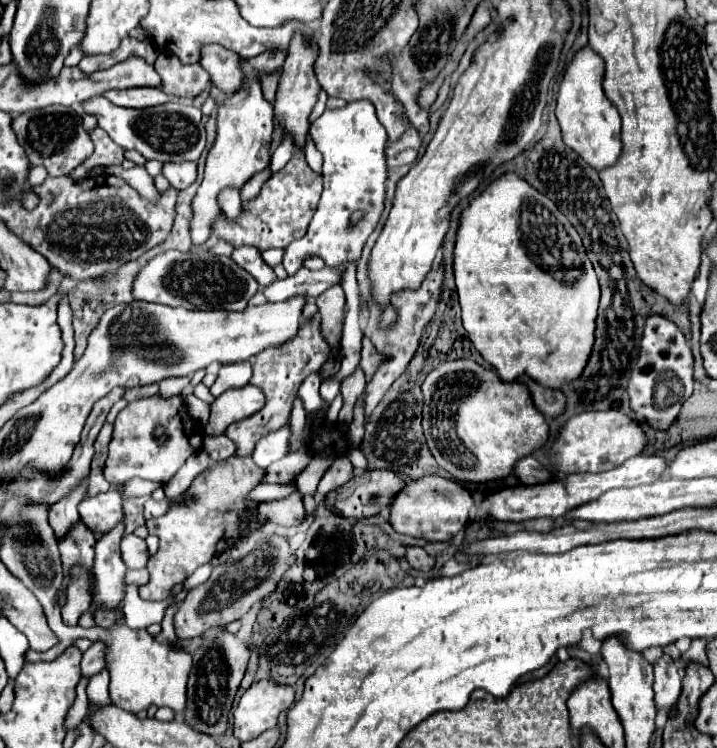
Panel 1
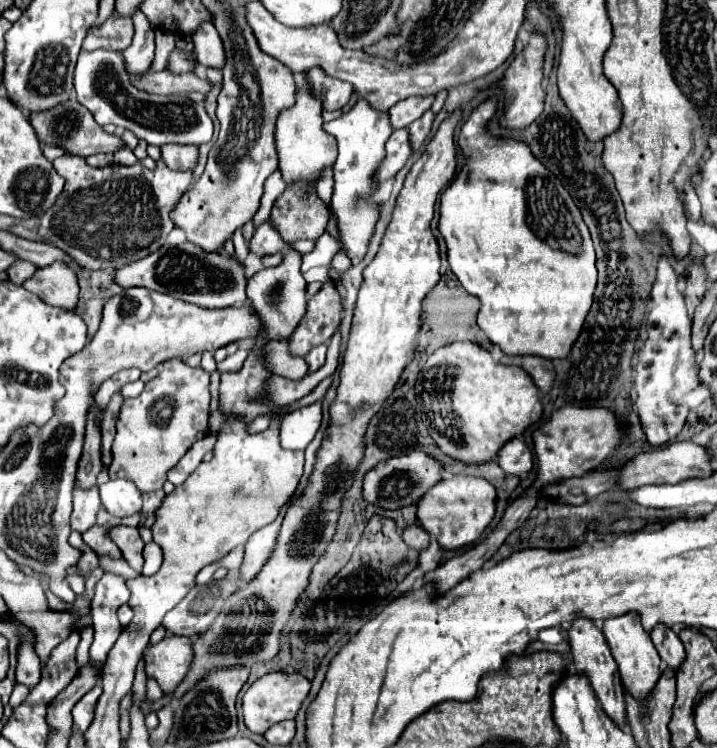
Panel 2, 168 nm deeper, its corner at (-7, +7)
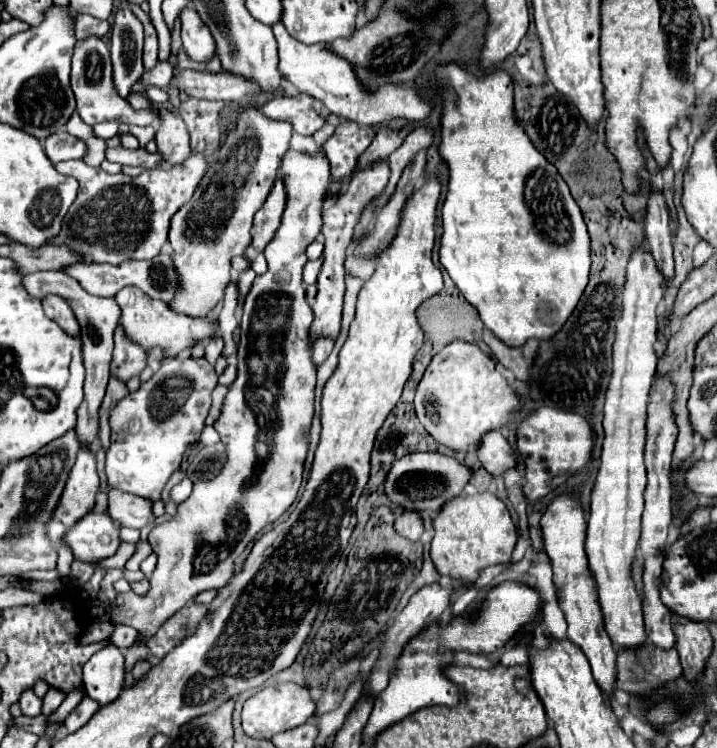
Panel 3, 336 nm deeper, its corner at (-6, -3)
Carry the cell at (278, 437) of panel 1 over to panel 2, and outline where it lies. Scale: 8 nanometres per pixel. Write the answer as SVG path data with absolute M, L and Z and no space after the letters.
M320 402L302 406L302 408L290 412L282 420L282 428L280 428L282 448L304 450L316 436L318 428L320 428L320 420L322 420L322 404Z

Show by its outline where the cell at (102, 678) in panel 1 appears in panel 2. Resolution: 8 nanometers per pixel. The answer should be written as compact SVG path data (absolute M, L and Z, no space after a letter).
M98 682L88 694L84 694L76 706L72 708L72 716L74 716L74 726L80 728L80 730L86 730L90 724L92 724L92 718L94 718L94 708L96 708L96 702L98 702L98 696L102 694L102 684Z

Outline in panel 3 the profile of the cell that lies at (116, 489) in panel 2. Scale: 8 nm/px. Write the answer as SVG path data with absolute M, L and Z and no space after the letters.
M109 490L107 498L107 512L113 520L117 520L121 526L129 528L143 528L149 522L153 522L151 514L151 502L147 498L127 494L121 490Z

